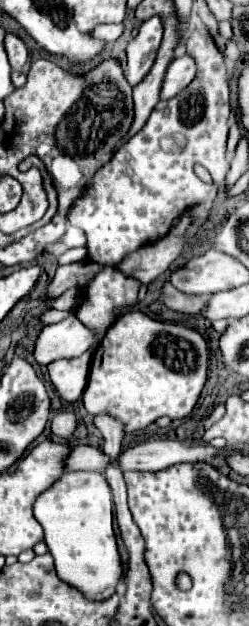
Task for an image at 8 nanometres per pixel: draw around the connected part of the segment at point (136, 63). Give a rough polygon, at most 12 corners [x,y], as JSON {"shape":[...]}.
{"shape":[[163,20],[139,26],[127,46],[125,76],[137,86],[153,68]]}

